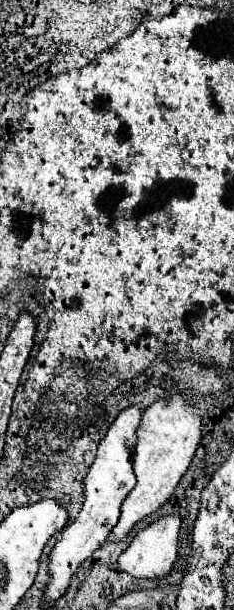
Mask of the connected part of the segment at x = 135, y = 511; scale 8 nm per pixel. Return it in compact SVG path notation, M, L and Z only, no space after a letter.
M185 391L183 395L177 393L159 399L143 411L141 423L137 427L137 445L133 449L133 471L137 475L137 485L123 501L119 523L113 527L107 541L121 541L123 537L129 535L135 523L159 511L171 499L177 483L191 465L199 441L201 441L201 417L197 415L191 403L189 391Z

